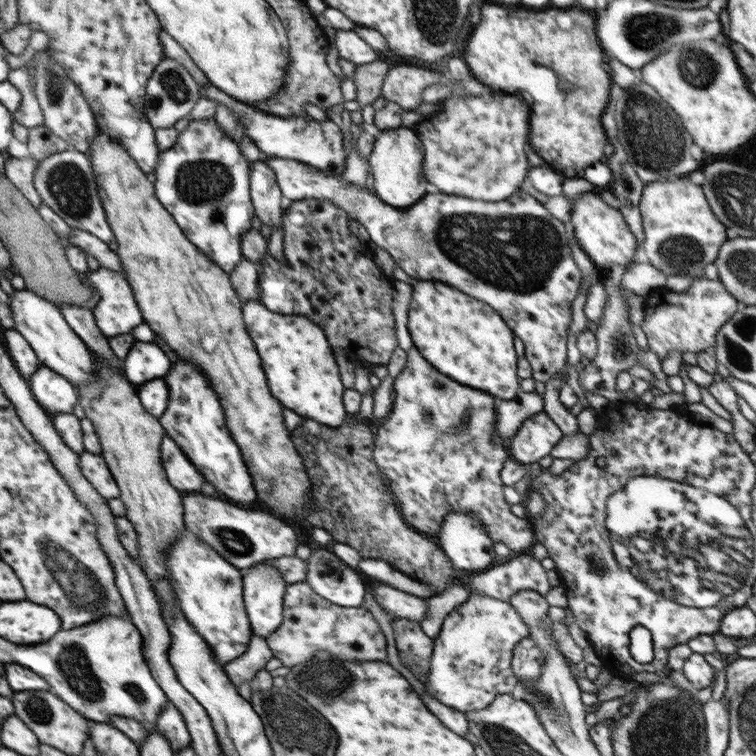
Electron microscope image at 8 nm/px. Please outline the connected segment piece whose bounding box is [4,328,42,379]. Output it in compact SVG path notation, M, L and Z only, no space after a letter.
M15 328L5 329L4 345L7 353L12 357L14 366L25 379L34 375L42 364L38 360L35 349L24 338L23 333L18 332Z

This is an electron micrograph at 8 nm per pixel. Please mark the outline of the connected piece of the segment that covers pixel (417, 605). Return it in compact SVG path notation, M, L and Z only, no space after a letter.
M378 585L373 598L379 606L395 618L407 619L421 624L428 613L426 599L400 591L390 585Z

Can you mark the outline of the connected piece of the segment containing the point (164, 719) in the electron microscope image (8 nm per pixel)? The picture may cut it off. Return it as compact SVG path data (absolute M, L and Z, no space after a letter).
M168 701L167 707L163 708L156 723L157 731L168 740L175 754L191 744L184 717L170 701Z

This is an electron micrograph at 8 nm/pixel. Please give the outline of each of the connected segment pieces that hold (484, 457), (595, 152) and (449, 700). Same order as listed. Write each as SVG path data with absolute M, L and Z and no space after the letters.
M415 346L407 350L406 366L395 377L393 387L392 411L376 430L373 459L386 479L387 487L395 496L405 521L420 533L436 535L447 514L472 514L482 523L493 542L506 544L513 553L526 550L536 538L528 518L516 517L503 495L501 470L511 456L510 451L504 448L495 427L496 397L476 388L466 388L440 374L436 368L432 368L432 364L424 360Z
M482 6L480 26L474 28L464 60L472 74L484 86L492 90L504 92L520 92L530 96L528 104L532 108L530 116L530 145L534 151L546 160L552 168L576 168L576 172L600 162L604 156L604 146L608 138L600 124L602 112L608 104L610 96L610 80L608 72L602 68L602 56L606 56L594 26L594 18L587 12L560 10L554 12L522 12L522 10L506 10L504 6Z
M472 593L464 604L446 616L438 636L432 640L430 668L428 675L422 677L428 680L428 694L466 715L486 708L498 695L511 695L518 683L512 674L512 650L525 637L529 637L528 625L524 625L509 601Z

